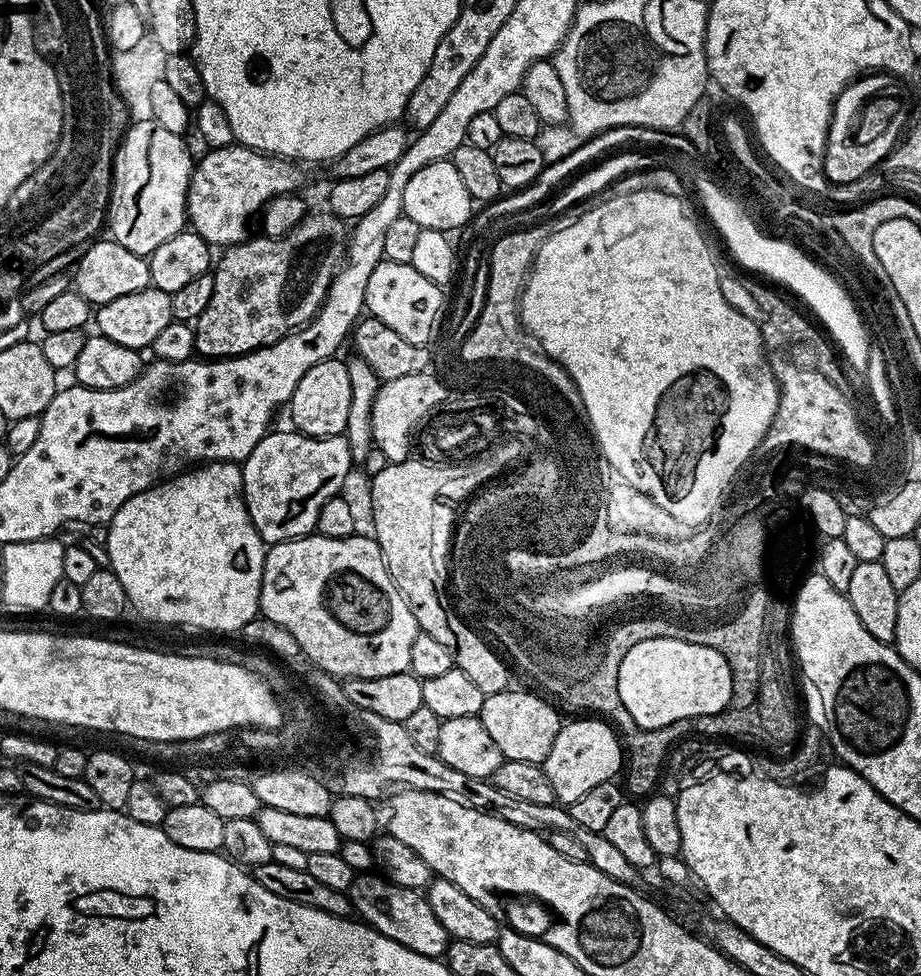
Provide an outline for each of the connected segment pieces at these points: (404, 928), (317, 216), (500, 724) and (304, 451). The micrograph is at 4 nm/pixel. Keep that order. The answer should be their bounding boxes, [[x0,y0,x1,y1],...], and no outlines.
[[350,874,450,958],[194,212,350,358],[479,690,562,765],[242,430,354,545]]

